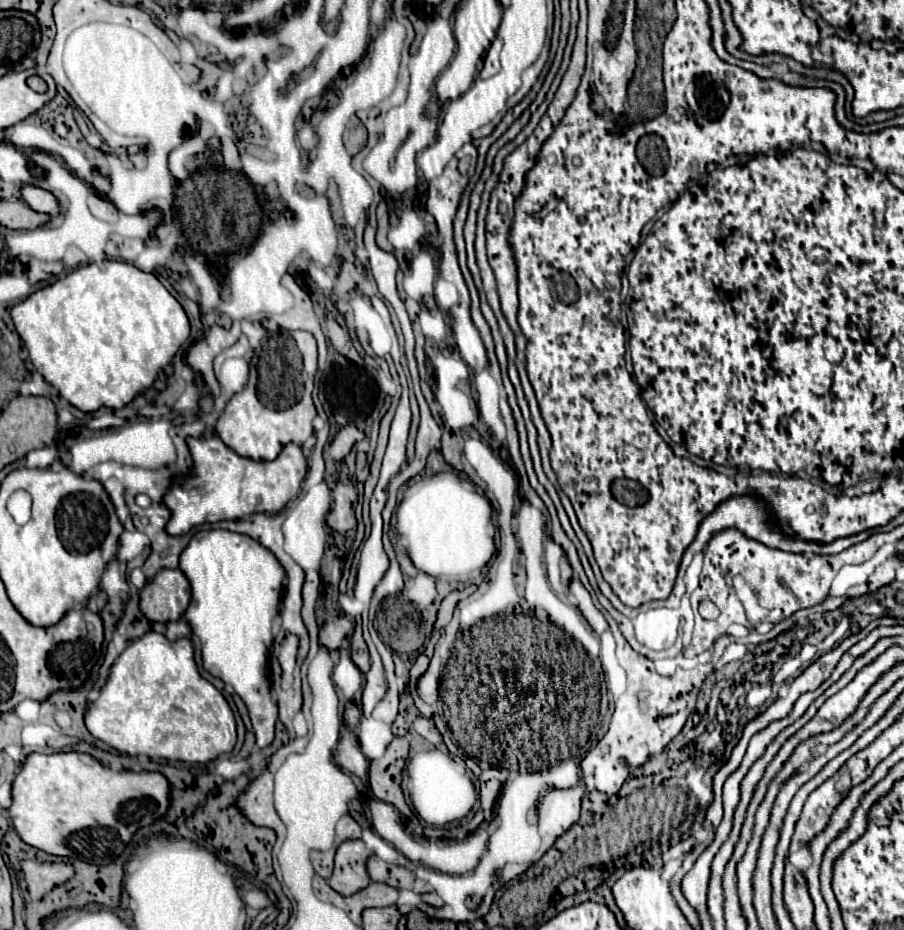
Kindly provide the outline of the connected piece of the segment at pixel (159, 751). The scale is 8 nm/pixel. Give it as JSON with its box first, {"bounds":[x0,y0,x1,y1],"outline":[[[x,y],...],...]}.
{"bounds":[84,630,236,764],"outline":[[[152,630],[138,640],[132,640],[110,666],[106,684],[100,688],[100,696],[88,706],[84,722],[88,732],[110,748],[128,756],[144,754],[152,760],[166,758],[204,764],[224,752],[230,752],[236,744],[234,714],[224,696],[198,674],[190,640],[182,638],[172,642],[164,634]]]}

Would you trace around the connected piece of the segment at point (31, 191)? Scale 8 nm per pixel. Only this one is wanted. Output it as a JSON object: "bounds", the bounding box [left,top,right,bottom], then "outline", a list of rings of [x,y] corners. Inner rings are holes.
{"bounds":[20,186,60,216],"outline":[[[22,186],[20,190],[20,198],[36,212],[44,212],[48,216],[58,216],[60,214],[60,206],[56,202],[56,198],[38,186]]]}

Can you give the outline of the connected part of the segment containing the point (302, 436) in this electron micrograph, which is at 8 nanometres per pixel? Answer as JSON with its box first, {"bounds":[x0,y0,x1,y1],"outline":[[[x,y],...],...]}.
{"bounds":[216,330,316,462],"outline":[[[300,330],[270,334],[250,358],[250,380],[246,388],[230,398],[224,416],[216,424],[216,434],[222,442],[236,454],[256,462],[274,460],[290,442],[304,444],[312,436],[312,420],[316,416],[312,402],[316,358],[316,340],[312,334]]]}

